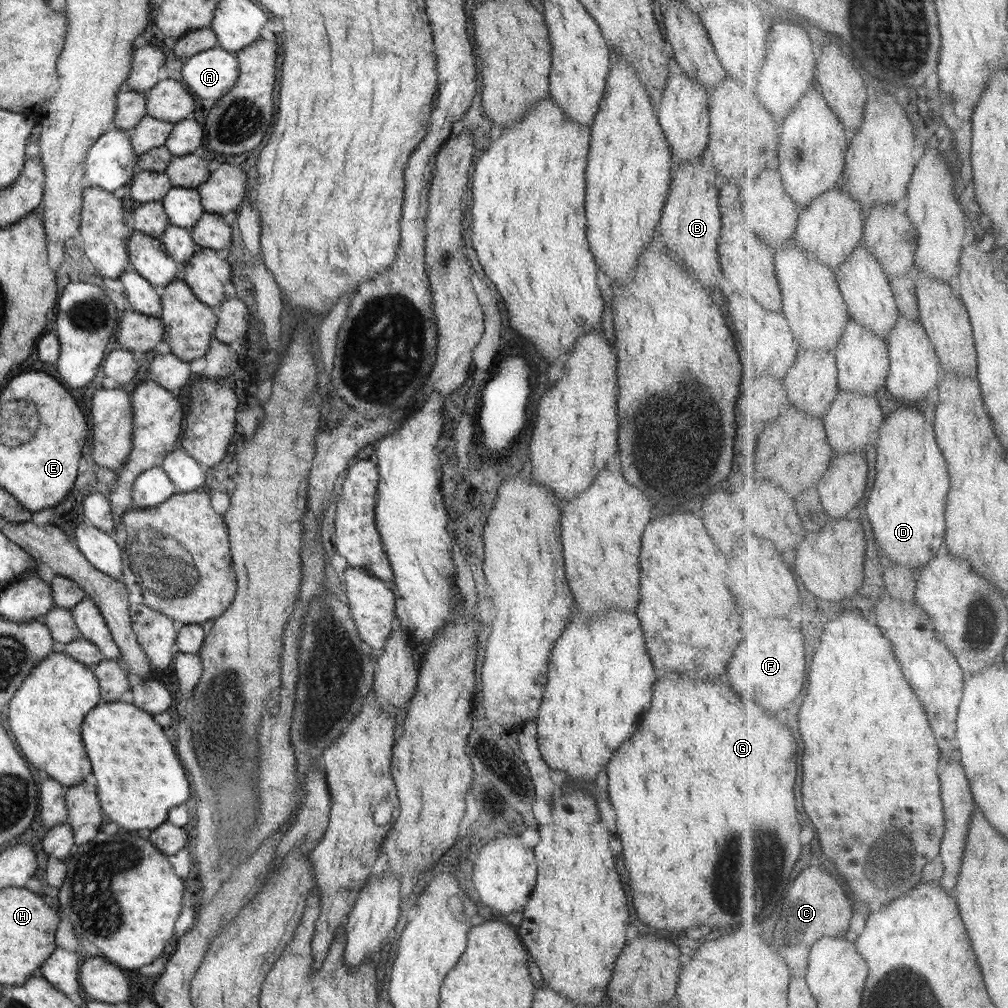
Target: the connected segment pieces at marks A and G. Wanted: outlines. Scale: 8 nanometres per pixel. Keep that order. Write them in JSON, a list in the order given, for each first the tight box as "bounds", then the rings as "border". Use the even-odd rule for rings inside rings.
[{"bounds":[181,46,240,100],"border":[[[220,46],[192,55],[181,70],[189,92],[203,100],[222,98],[236,84],[240,74],[235,53]]]},{"bounds":[606,674,804,935],"border":[[[670,674],[670,676],[666,676],[666,678],[655,682],[653,690],[652,706],[650,706],[648,712],[644,711],[644,716],[642,716],[642,720],[640,720],[640,728],[636,728],[636,734],[632,734],[632,738],[630,738],[628,742],[624,742],[624,744],[616,750],[616,754],[610,758],[610,762],[608,762],[608,766],[606,766],[610,802],[612,802],[612,806],[616,808],[616,822],[618,822],[618,824],[616,824],[616,826],[618,826],[617,836],[620,841],[622,841],[621,853],[622,856],[624,856],[624,868],[626,868],[626,872],[628,872],[628,884],[632,891],[632,904],[635,906],[638,915],[638,923],[641,925],[642,930],[650,933],[662,932],[662,934],[670,934],[670,932],[673,932],[679,935],[683,935],[682,932],[684,932],[686,928],[702,926],[702,924],[718,926],[716,933],[720,932],[720,930],[724,930],[724,928],[720,928],[720,926],[726,926],[726,931],[728,931],[736,928],[736,926],[740,926],[740,924],[746,924],[746,922],[752,922],[752,924],[758,922],[758,924],[760,924],[760,922],[764,922],[764,920],[768,920],[768,918],[772,916],[772,912],[766,912],[766,908],[768,908],[770,904],[774,904],[774,908],[776,908],[778,898],[782,900],[784,896],[788,896],[788,888],[790,888],[794,870],[796,870],[798,860],[800,860],[800,856],[802,856],[802,852],[804,852],[804,844],[802,844],[803,826],[799,818],[800,810],[798,810],[798,796],[796,796],[796,786],[798,786],[798,776],[800,776],[800,742],[798,742],[798,738],[794,736],[794,732],[790,730],[790,726],[786,725],[786,722],[782,722],[782,720],[784,720],[782,716],[770,713],[770,711],[767,711],[760,703],[754,702],[754,698],[752,698],[752,702],[744,702],[744,698],[736,696],[736,694],[732,692],[732,688],[730,688],[728,684],[724,684],[724,682],[720,682],[718,678],[716,678],[716,680],[702,680],[702,678],[696,678],[696,680],[694,680],[694,678],[688,678],[686,674]]]}]

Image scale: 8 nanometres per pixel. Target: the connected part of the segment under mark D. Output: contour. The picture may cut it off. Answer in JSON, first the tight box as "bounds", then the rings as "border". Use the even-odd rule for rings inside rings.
{"bounds":[868,404,952,568],"border":[[[921,404],[903,405],[884,421],[877,438],[878,463],[873,491],[869,496],[868,512],[876,529],[882,556],[886,562],[929,568],[946,547],[948,532],[948,500],[952,492],[952,475],[948,459],[938,442],[936,424],[928,422],[926,408]]]}

